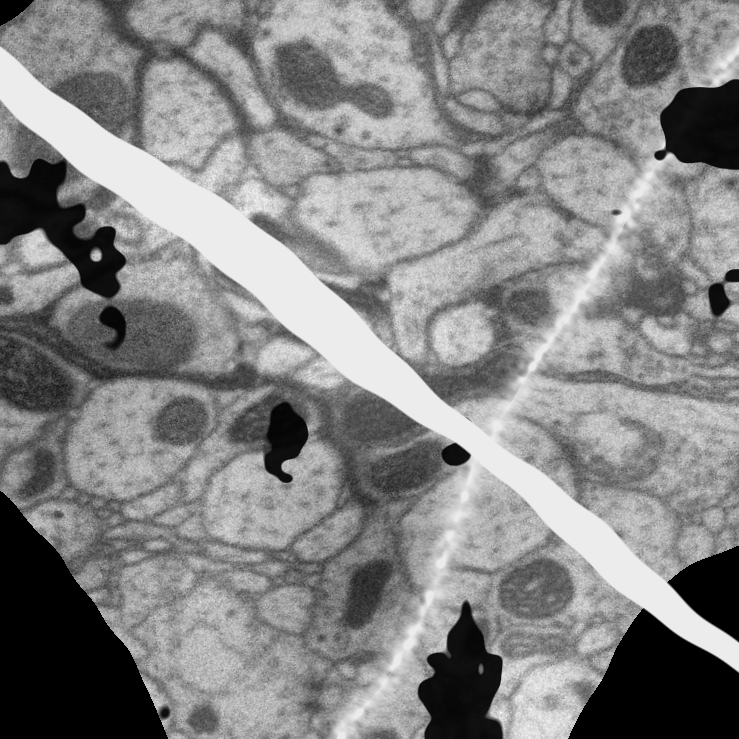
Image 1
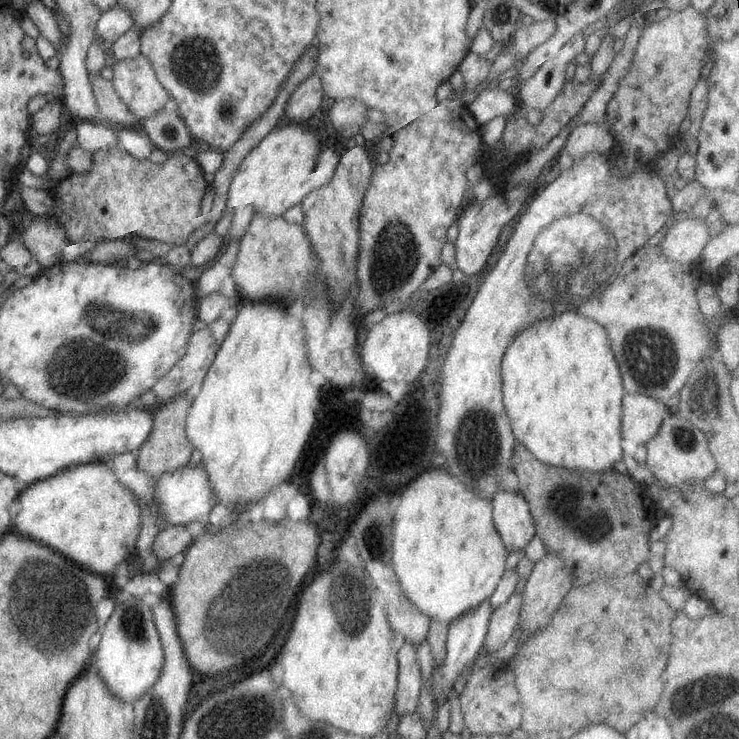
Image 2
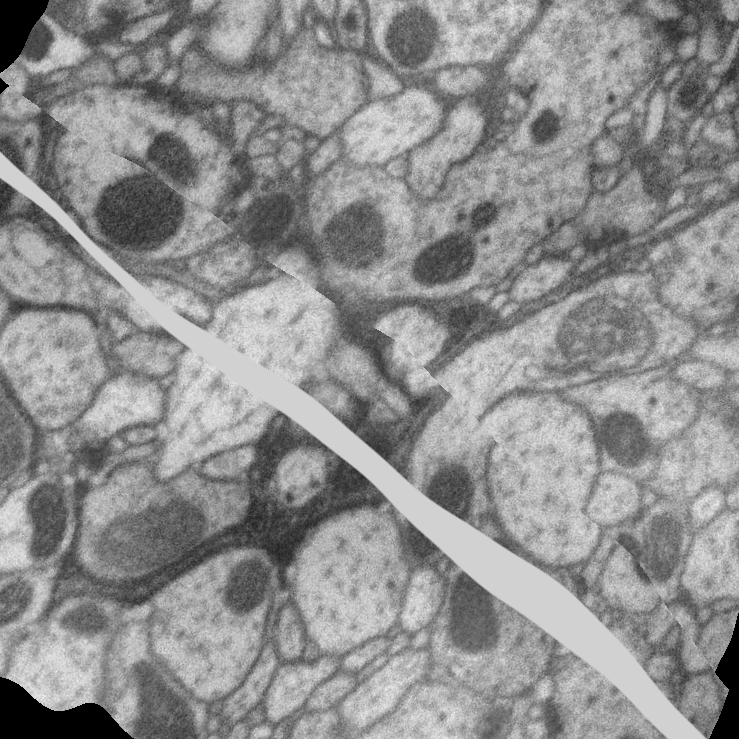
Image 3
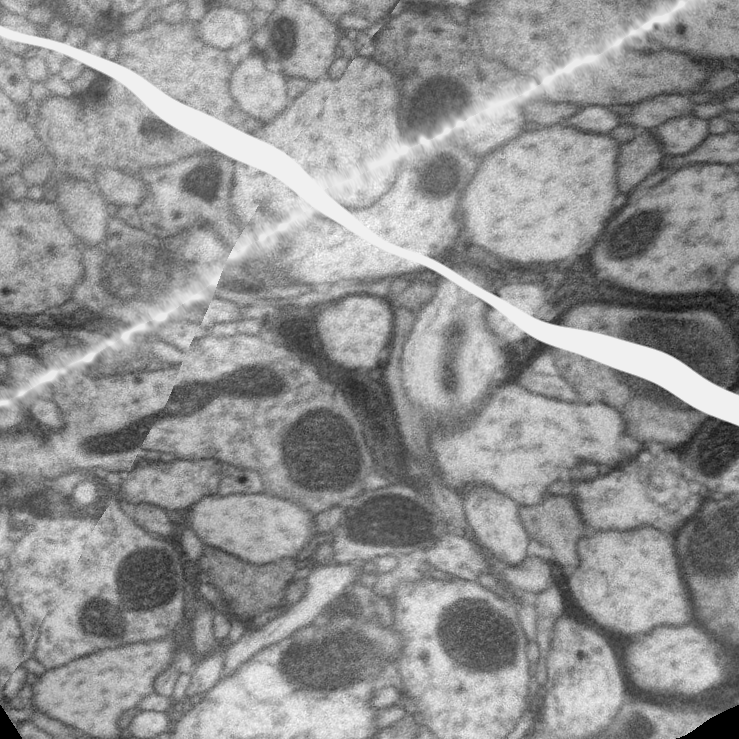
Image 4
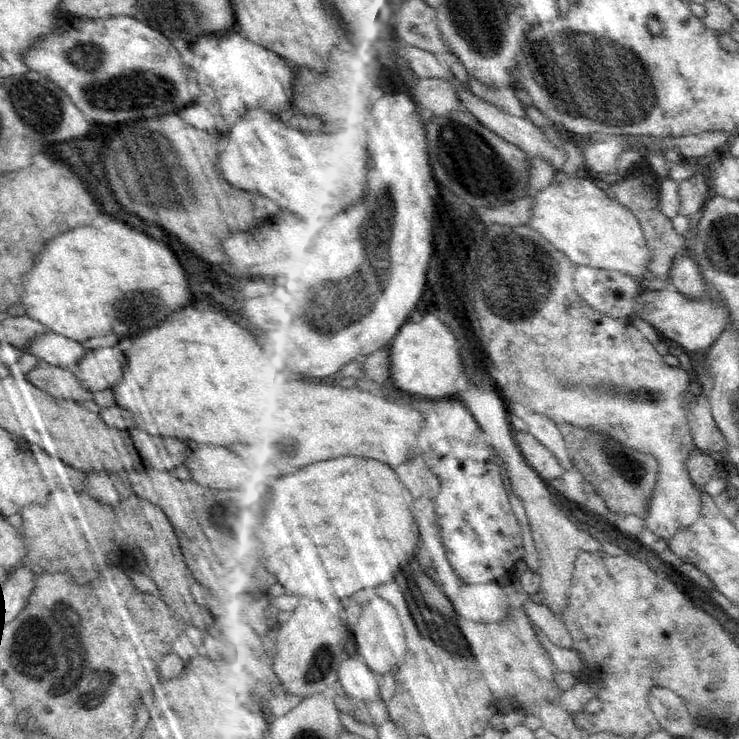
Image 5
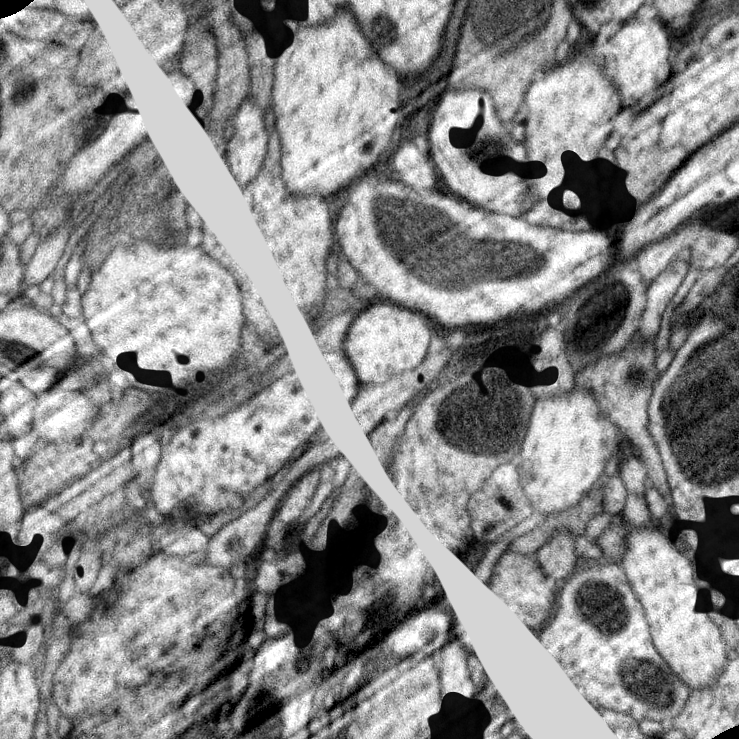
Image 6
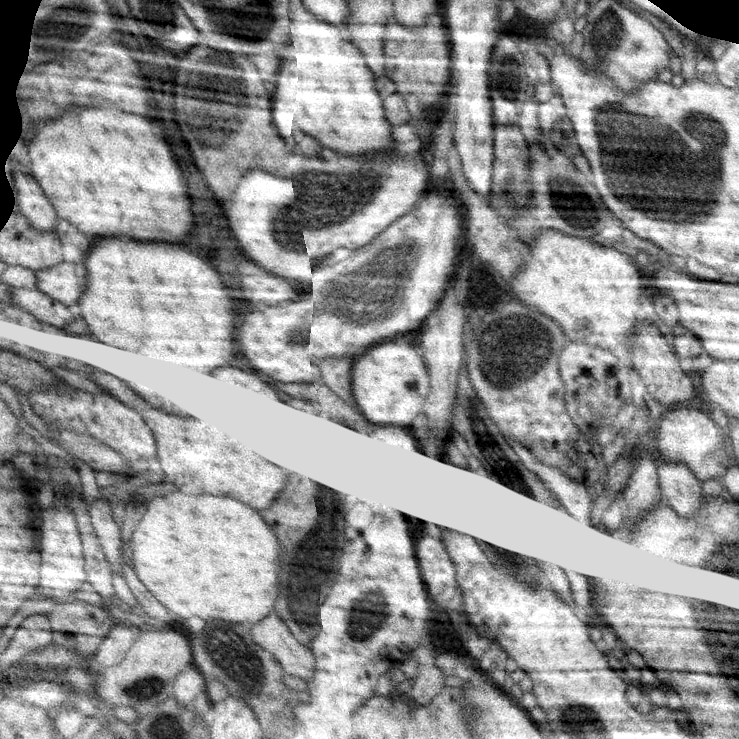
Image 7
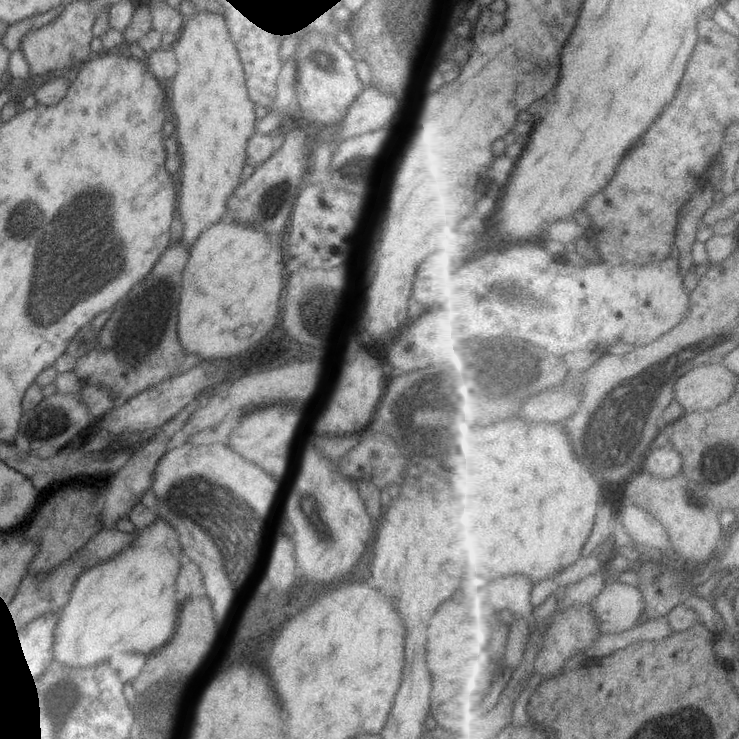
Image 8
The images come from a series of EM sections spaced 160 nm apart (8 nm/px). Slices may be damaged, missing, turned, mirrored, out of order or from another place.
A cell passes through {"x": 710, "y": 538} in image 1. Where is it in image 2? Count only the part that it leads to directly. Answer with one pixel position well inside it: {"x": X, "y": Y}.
{"x": 687, "y": 239}

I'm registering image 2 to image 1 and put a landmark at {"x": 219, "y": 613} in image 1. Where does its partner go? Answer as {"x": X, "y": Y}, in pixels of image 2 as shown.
{"x": 543, "y": 630}

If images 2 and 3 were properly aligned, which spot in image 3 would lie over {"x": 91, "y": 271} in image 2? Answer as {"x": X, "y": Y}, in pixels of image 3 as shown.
{"x": 195, "y": 112}

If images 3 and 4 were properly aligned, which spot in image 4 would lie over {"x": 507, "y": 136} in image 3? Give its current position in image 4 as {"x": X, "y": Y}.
{"x": 114, "y": 464}

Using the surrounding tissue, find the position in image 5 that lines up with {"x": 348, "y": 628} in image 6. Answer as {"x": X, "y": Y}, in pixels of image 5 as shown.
{"x": 673, "y": 455}

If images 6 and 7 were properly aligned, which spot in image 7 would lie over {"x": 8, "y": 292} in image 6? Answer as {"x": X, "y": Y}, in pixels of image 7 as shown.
{"x": 111, "y": 643}

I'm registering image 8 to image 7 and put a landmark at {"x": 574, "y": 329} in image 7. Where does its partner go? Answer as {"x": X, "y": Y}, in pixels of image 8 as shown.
{"x": 284, "y": 254}

